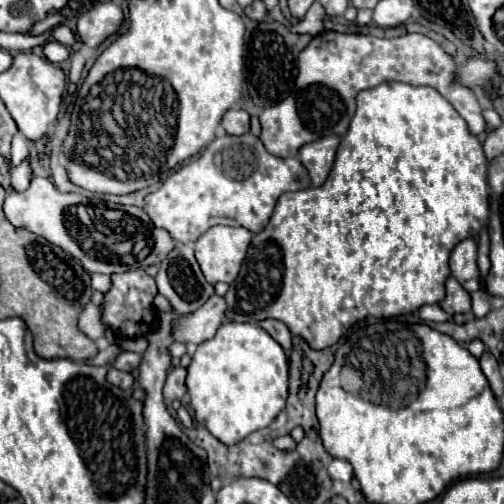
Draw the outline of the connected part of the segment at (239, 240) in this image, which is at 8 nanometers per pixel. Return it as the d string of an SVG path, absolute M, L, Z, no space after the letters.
M214 225L196 241L196 259L208 283L232 283L246 257L252 233L244 227Z

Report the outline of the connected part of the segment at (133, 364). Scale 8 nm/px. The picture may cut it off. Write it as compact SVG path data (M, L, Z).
M122 351L122 353L116 357L114 367L122 369L122 371L130 371L130 373L134 373L134 371L138 369L140 361L142 361L142 355L140 355L140 353L134 353L134 351Z

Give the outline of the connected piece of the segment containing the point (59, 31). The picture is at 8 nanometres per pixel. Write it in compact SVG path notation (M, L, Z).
M60 24L54 28L53 37L64 45L72 46L76 42L73 32L63 24Z

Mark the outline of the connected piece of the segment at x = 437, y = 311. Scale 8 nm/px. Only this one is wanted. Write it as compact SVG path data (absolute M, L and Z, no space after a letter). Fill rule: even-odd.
M424 305L424 307L418 309L418 315L420 315L420 319L424 319L424 321L450 321L450 319L452 319L452 317L446 315L438 305Z

